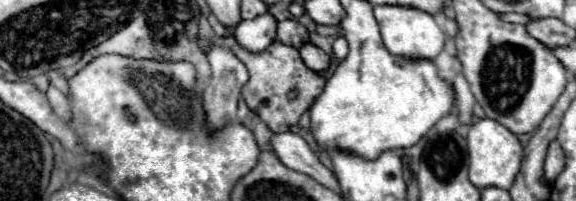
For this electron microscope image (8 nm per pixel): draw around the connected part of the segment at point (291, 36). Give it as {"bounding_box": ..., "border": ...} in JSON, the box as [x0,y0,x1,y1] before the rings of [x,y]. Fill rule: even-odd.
{"bounding_box":[276,19,310,49],"border":[[[286,19],[286,21],[278,23],[278,37],[276,39],[282,41],[282,43],[286,43],[286,45],[292,43],[292,47],[300,49],[304,43],[310,41],[310,33],[296,19]]]}

